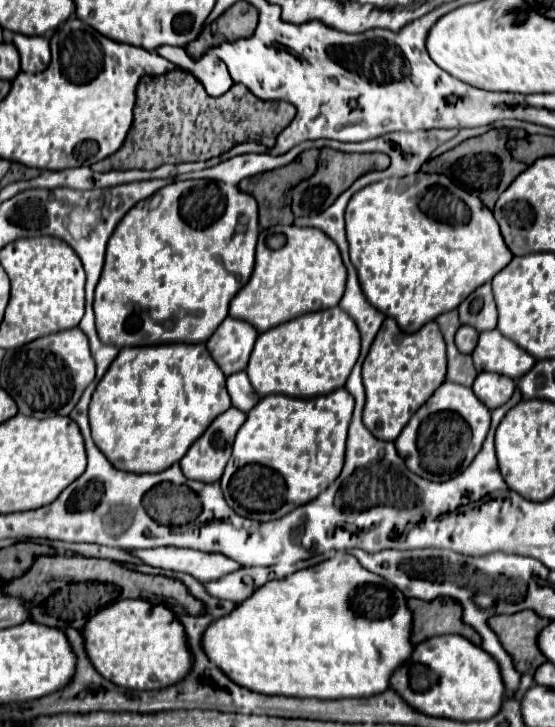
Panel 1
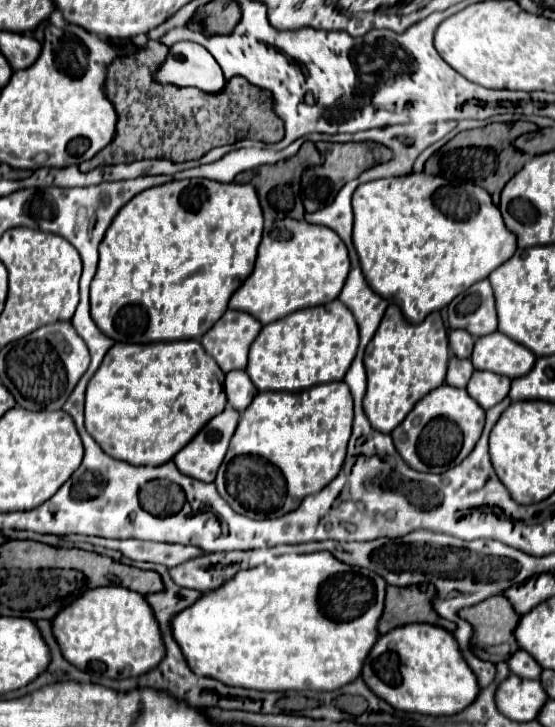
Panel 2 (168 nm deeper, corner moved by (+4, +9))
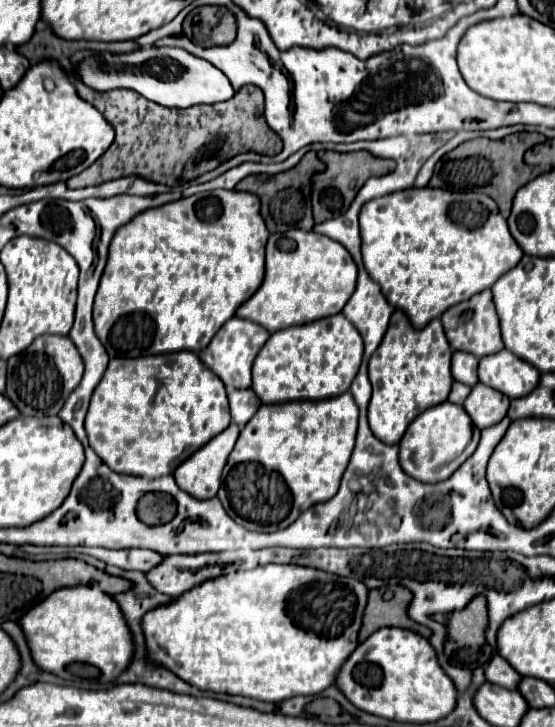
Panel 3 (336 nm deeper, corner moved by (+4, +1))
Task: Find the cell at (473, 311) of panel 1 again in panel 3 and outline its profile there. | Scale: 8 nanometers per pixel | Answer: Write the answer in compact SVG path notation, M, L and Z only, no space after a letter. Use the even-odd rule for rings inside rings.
M489 289L473 295L467 301L461 301L449 307L441 315L441 321L443 321L443 329L445 329L445 335L453 351L467 351L467 353L473 353L477 359L481 359L483 355L493 355L495 351L503 349L501 333L499 333L499 319L497 319L493 297Z

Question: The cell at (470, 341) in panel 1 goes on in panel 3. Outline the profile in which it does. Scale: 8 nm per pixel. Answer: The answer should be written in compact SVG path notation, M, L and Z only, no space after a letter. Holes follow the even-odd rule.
M455 351L453 359L451 359L451 373L453 379L465 383L465 385L475 385L477 379L477 363L479 359L471 353L463 353L463 351Z

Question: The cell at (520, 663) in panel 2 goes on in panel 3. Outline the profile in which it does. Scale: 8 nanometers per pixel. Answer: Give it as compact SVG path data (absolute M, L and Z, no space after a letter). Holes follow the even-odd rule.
M495 655L491 659L491 663L485 667L485 677L489 683L501 685L501 687L509 687L509 689L519 689L521 683L521 675L509 665L507 659L503 659L501 655Z

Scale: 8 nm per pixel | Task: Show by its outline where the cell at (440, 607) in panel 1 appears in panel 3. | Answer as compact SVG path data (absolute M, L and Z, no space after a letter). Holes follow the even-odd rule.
M389 585L389 587L371 591L369 601L367 601L367 613L363 615L363 627L359 633L359 641L367 639L369 635L373 635L375 631L379 631L383 627L411 629L423 637L429 637L431 629L415 623L407 615L409 601L411 601L409 589L405 589L403 585ZM387 593L393 595L393 599L383 599L383 595L387 595Z

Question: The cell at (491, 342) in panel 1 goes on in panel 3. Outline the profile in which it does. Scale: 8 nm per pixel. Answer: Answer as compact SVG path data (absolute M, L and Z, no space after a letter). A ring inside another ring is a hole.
M503 349L479 361L479 381L505 393L509 399L517 399L537 387L539 371L531 363Z

